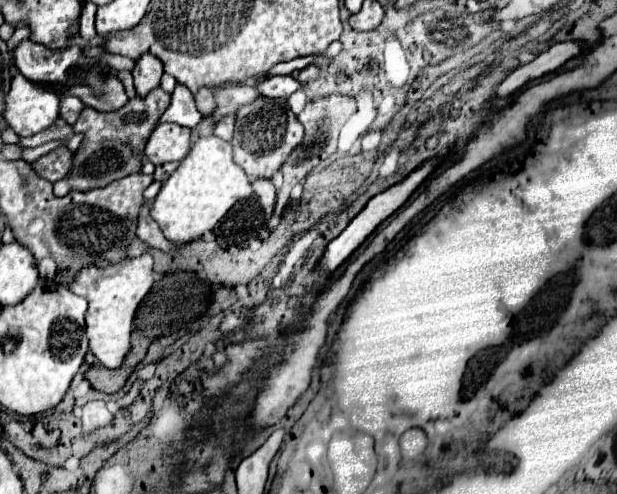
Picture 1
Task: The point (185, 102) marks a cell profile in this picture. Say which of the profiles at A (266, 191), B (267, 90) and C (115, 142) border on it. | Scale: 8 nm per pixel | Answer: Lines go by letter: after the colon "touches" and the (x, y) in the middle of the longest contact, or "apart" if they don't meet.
A: apart
B: apart
C: touches (167, 109)

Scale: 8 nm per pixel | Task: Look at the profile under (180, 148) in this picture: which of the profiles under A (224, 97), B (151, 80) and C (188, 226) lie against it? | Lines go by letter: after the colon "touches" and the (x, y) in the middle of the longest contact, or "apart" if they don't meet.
A: apart
B: apart
C: touches (187, 153)

